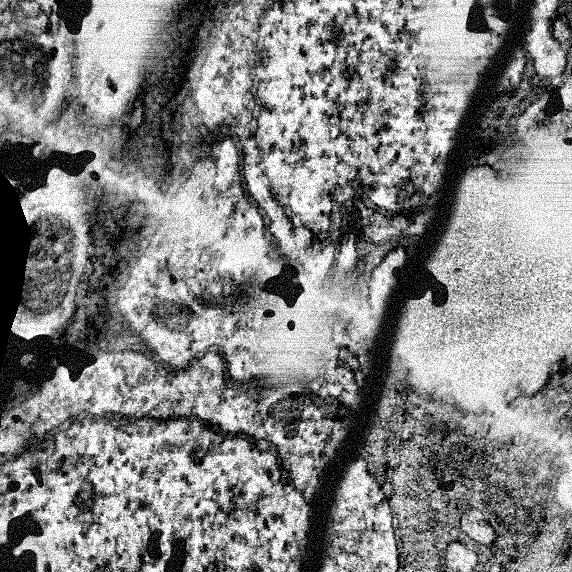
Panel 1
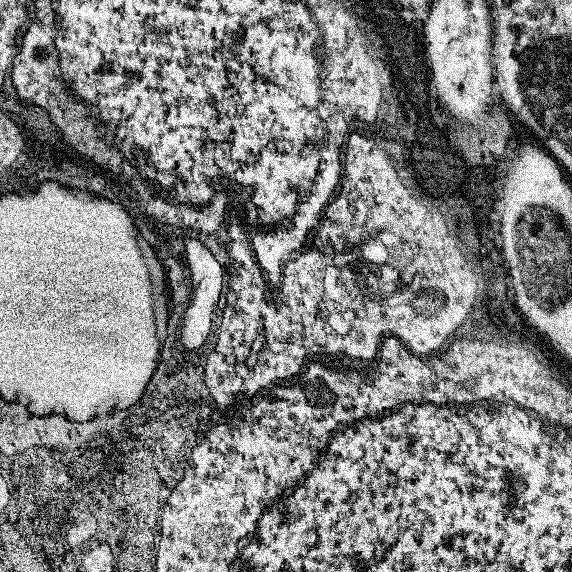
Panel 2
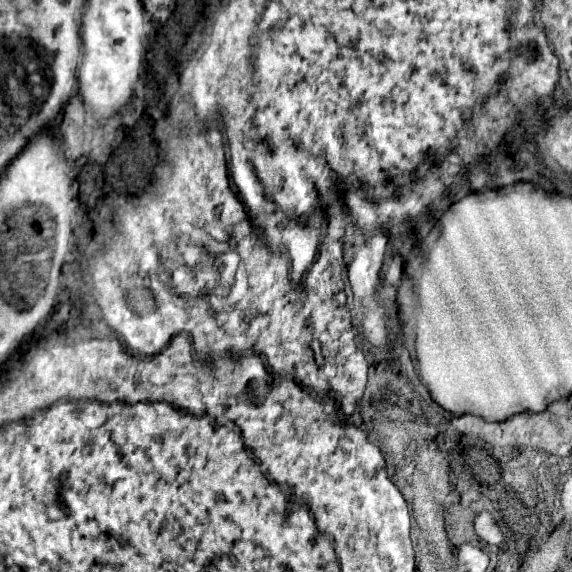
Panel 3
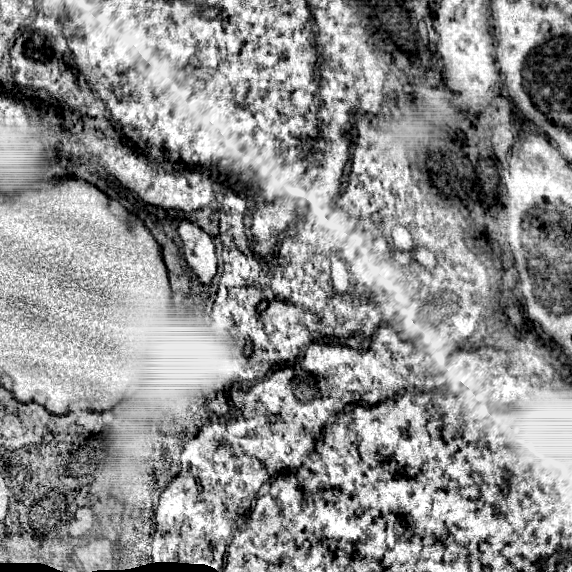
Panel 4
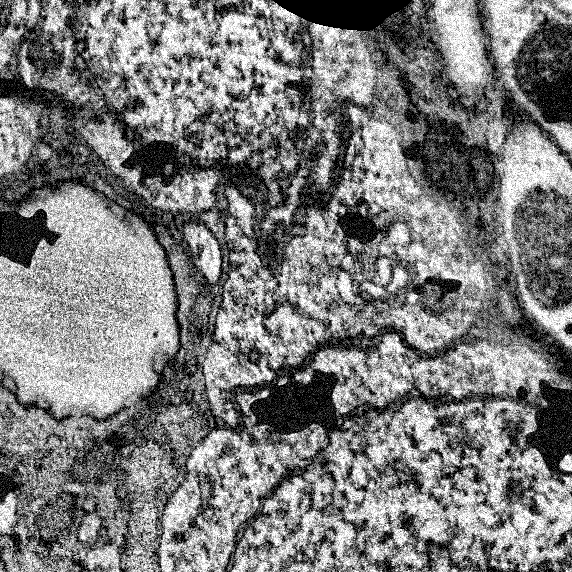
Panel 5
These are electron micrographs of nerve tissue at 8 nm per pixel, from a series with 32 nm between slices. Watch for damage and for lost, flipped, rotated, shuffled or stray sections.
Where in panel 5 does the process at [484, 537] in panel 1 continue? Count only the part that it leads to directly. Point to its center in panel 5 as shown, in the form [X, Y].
[90, 528]

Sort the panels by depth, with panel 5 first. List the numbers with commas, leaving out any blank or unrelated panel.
5, 4, 3, 2, 1

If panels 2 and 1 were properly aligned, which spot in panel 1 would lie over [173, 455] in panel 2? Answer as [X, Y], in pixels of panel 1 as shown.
[376, 449]

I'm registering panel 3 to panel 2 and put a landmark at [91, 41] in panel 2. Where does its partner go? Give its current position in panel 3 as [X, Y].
[480, 41]

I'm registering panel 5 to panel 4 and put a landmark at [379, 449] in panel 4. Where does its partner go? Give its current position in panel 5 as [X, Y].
[385, 455]

